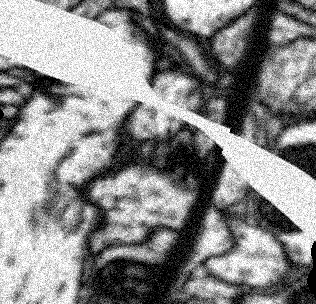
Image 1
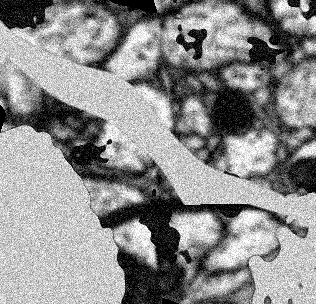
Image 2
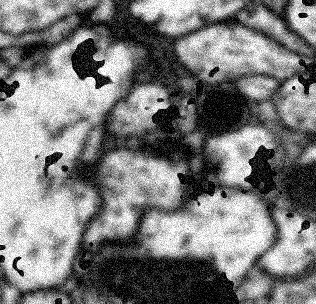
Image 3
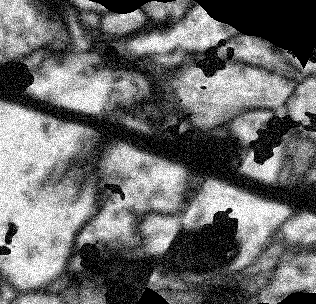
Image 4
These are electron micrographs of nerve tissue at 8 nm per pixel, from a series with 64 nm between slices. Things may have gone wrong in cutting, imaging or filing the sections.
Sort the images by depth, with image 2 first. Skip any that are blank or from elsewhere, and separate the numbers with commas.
2, 1, 3, 4

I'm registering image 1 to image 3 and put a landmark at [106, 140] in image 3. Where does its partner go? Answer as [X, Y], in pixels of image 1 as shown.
[129, 152]

